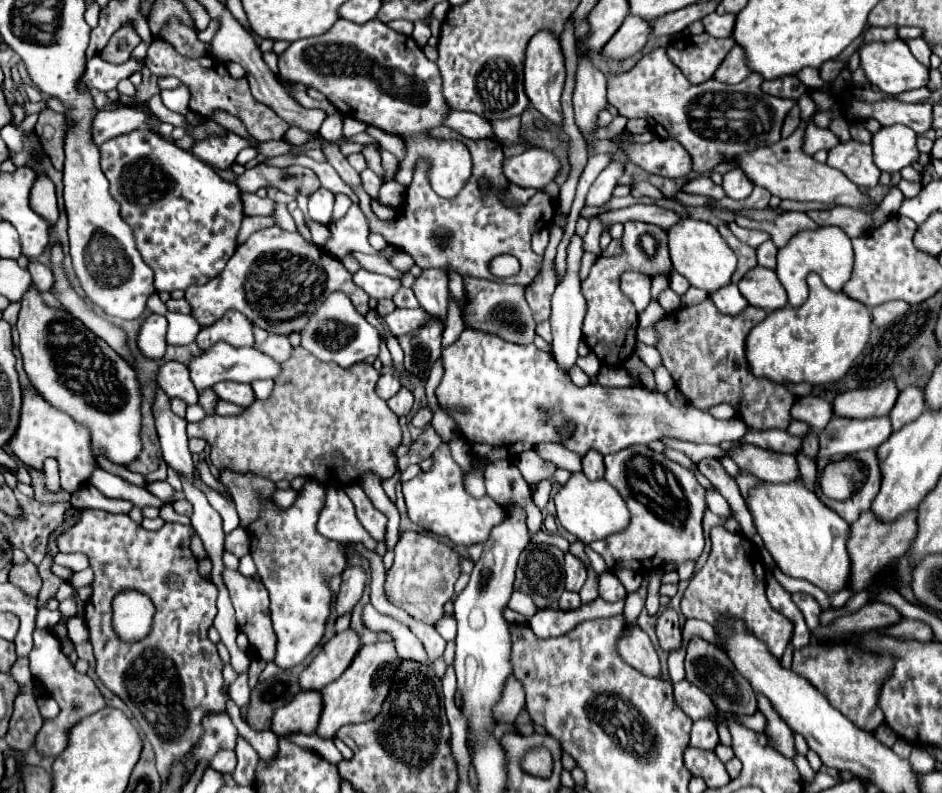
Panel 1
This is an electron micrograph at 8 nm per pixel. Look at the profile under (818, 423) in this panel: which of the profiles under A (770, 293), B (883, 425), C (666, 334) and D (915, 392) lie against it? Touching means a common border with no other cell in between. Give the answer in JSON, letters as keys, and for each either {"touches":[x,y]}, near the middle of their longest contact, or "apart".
{"A":"apart","B":{"touches":[826,425]},"C":{"touches":[791,409]},"D":"apart"}

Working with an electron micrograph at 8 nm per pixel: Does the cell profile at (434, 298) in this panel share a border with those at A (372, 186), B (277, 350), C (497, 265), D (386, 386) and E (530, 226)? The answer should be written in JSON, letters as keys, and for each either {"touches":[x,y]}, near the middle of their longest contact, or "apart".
{"A":"apart","B":"apart","C":"apart","D":"apart","E":{"touches":[435,267]}}

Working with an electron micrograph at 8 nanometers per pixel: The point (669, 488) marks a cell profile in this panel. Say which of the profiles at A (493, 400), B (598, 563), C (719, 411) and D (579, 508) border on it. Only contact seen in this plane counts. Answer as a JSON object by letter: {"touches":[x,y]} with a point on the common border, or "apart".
{"A":{"touches":[626,447]},"B":{"touches":[600,555]},"C":"apart","D":{"touches":[625,506]}}

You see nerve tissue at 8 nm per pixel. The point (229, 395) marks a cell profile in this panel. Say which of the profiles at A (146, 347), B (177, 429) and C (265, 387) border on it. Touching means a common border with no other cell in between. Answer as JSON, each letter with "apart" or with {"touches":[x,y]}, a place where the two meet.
{"A":"apart","B":"apart","C":{"touches":[252,391]}}

